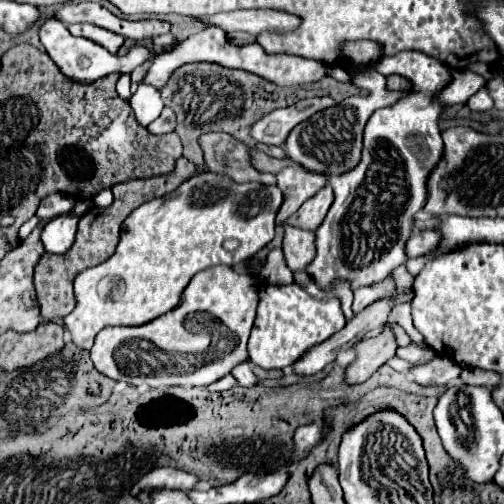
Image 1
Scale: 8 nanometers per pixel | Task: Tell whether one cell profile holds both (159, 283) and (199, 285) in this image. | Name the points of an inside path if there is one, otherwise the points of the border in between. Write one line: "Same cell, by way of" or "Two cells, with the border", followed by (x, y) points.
Two cells, with the border (98, 334), (102, 329), (111, 326), (138, 326), (149, 323), (178, 305), (182, 291), (184, 291), (190, 279), (196, 273), (218, 265), (234, 267)

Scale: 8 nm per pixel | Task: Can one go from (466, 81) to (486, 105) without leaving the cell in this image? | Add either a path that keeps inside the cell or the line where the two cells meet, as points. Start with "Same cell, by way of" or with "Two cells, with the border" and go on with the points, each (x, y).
Two cells, with the border (467, 104), (468, 99), (470, 99), (472, 95), (475, 95), (476, 91), (480, 90), (480, 87), (484, 87), (484, 85), (486, 85)

